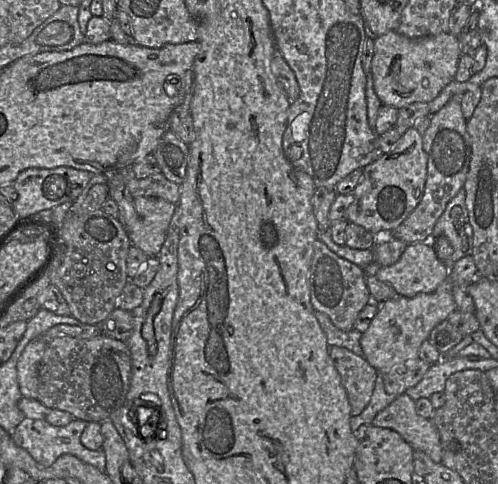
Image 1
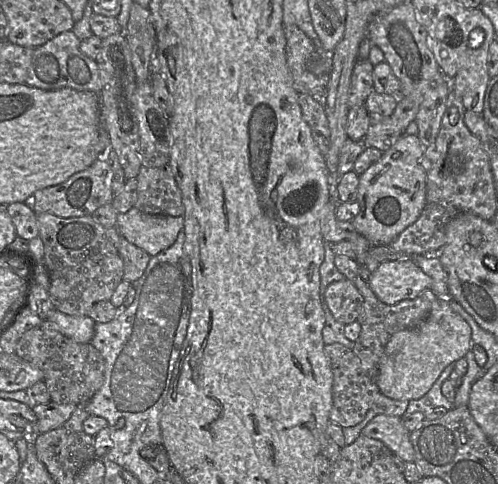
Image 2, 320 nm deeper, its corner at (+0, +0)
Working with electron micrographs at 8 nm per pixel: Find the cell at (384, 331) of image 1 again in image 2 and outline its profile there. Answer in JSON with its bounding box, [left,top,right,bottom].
[375,298,472,399]

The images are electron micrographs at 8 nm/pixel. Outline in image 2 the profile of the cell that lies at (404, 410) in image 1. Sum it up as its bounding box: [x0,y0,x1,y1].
[361,414,415,462]

